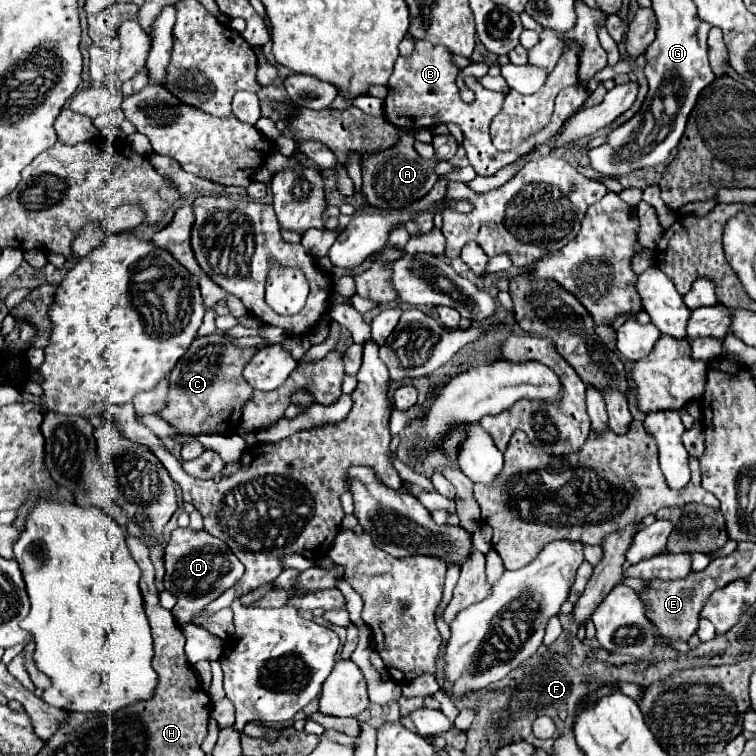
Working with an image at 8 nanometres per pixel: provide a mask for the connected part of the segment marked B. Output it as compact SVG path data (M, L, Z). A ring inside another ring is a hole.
M422 39L414 41L412 55L408 55L408 57L400 55L396 59L394 73L388 81L388 97L384 101L384 117L386 117L386 121L390 121L390 125L396 125L398 129L412 131L412 133L418 129L434 129L436 125L442 125L442 123L456 123L460 127L460 131L464 133L466 157L478 175L494 175L498 169L506 167L508 163L514 163L518 157L522 157L526 151L530 151L532 145L540 145L546 139L550 139L558 131L558 125L562 125L568 117L572 117L588 97L586 87L580 87L580 85L562 89L556 97L556 105L554 105L550 123L542 131L538 131L536 135L526 139L516 149L498 151L492 145L489 131L491 120L499 113L499 109L502 109L505 94L488 91L478 83L476 77L466 77L464 83L476 95L474 103L468 105L458 95L456 77L460 73L462 73L462 69L456 67L454 55L450 53L450 49L446 49L444 45L432 45Z

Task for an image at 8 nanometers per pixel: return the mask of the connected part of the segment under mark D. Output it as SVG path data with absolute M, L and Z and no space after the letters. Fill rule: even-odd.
M192 529L172 531L172 539L166 543L164 549L164 565L166 565L164 587L166 591L178 597L178 603L172 609L172 613L180 625L192 621L194 615L198 615L210 601L214 601L226 589L236 585L242 577L242 563L238 561L238 557L234 557L234 553L228 549L226 543L218 541L210 533Z

